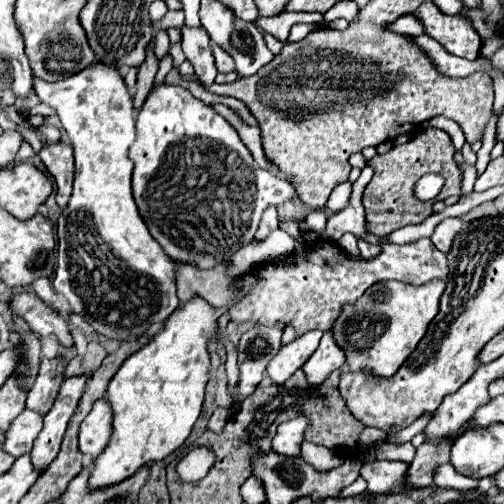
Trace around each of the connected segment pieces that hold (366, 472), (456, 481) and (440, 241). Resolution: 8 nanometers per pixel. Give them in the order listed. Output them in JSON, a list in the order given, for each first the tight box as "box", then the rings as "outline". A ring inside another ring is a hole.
[{"box":[360,459,408,493],"outline":[[[374,459],[362,465],[360,475],[362,479],[366,479],[370,493],[380,493],[380,491],[388,491],[392,483],[400,483],[400,475],[404,475],[404,467],[408,467],[408,463]]]},{"box":[434,465,478,491],"outline":[[[440,465],[440,469],[434,471],[434,483],[442,489],[458,489],[458,491],[470,491],[470,489],[476,489],[478,481],[474,483],[472,479],[468,481],[464,475],[456,473],[450,465]]]},{"box":[432,217,464,253],"outline":[[[458,217],[444,219],[444,221],[436,227],[436,231],[434,231],[434,235],[432,235],[432,243],[434,243],[442,253],[448,253],[448,251],[450,251],[450,245],[454,243],[456,235],[460,233],[462,225],[464,225],[464,223],[462,223]]]}]

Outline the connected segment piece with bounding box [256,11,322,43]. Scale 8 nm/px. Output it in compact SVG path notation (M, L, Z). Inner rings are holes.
M280 13L276 17L260 17L260 21L256 21L256 27L260 27L262 31L268 31L270 35L274 35L278 41L286 43L290 27L294 23L318 23L322 21L322 15L316 13L308 13L308 15L300 15L300 13Z

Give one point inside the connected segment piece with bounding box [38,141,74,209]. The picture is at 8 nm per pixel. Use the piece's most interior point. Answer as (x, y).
(57, 157)

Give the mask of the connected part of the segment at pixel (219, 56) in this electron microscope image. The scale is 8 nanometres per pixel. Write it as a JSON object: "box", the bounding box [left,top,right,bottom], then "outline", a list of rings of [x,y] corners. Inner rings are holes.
{"box":[212,45,234,73],"outline":[[[212,45],[212,51],[214,51],[214,59],[216,59],[216,67],[220,73],[230,73],[234,71],[234,59],[218,45]]]}

